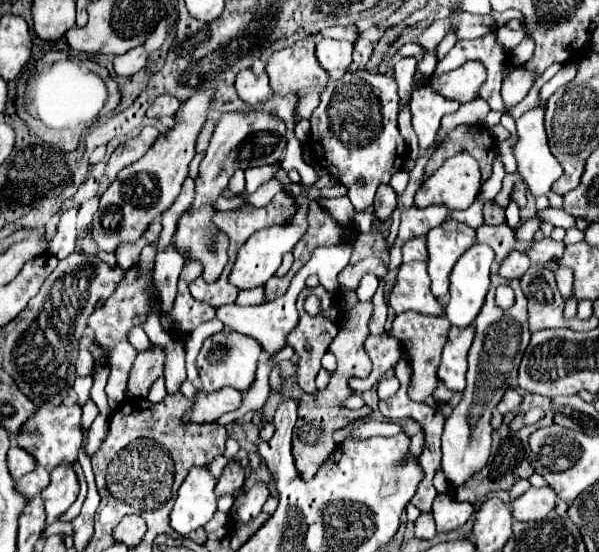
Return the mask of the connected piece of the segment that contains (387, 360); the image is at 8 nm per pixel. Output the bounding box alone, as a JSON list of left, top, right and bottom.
[360,334,400,392]

